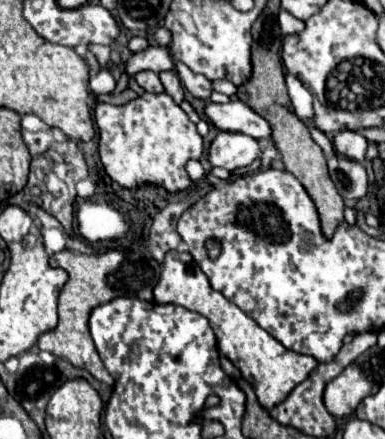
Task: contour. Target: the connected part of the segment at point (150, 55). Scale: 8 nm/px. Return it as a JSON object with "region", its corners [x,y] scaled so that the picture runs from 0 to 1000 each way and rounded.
{"region":[[[387,105],[382,114],[345,123],[325,146],[325,159],[335,173],[335,200],[364,219],[377,212],[377,205],[351,187],[351,169],[361,169],[366,159],[392,159],[392,164],[413,169],[413,164],[444,159],[444,155],[449,155],[449,132],[439,123],[439,109],[434,105]]]}

